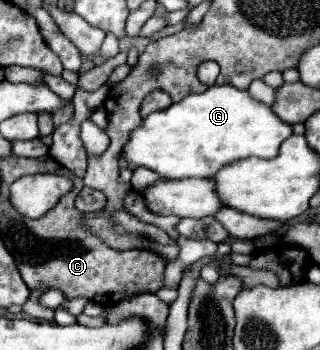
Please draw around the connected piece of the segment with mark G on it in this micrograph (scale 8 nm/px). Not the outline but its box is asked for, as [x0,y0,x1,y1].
[121,86,291,178]

